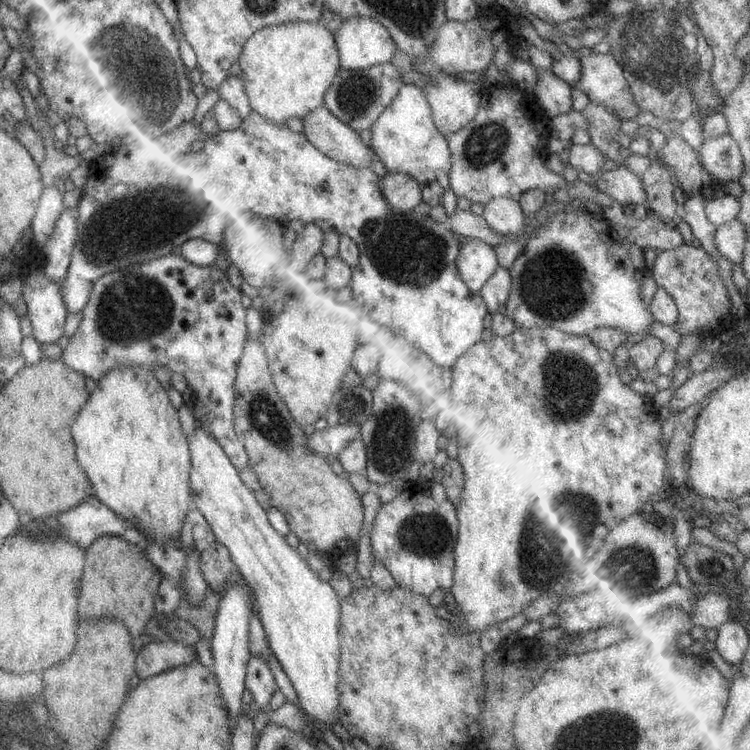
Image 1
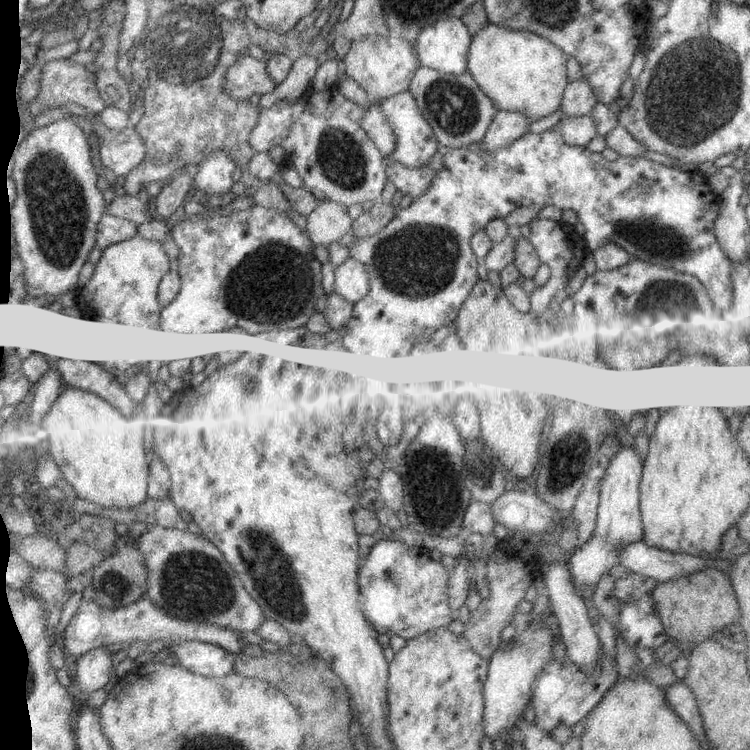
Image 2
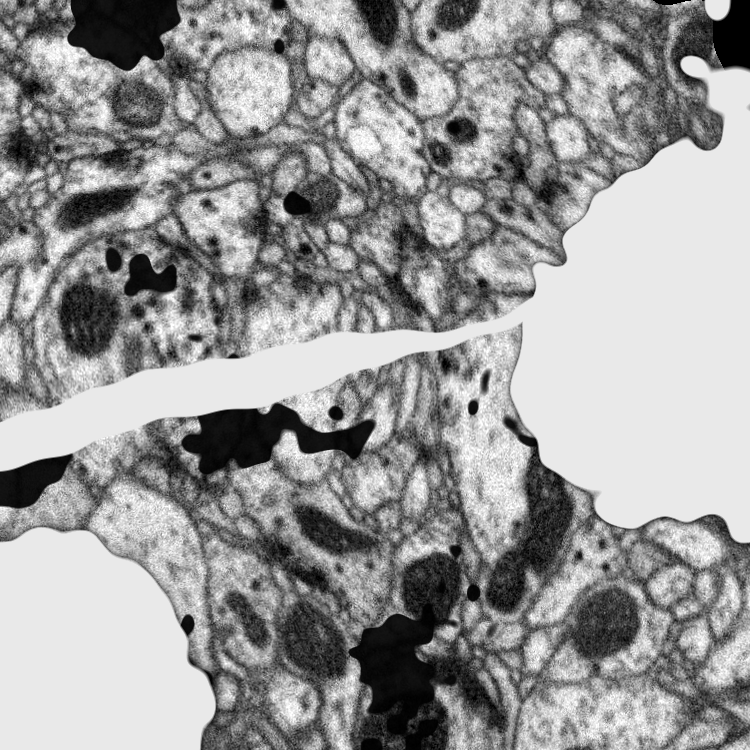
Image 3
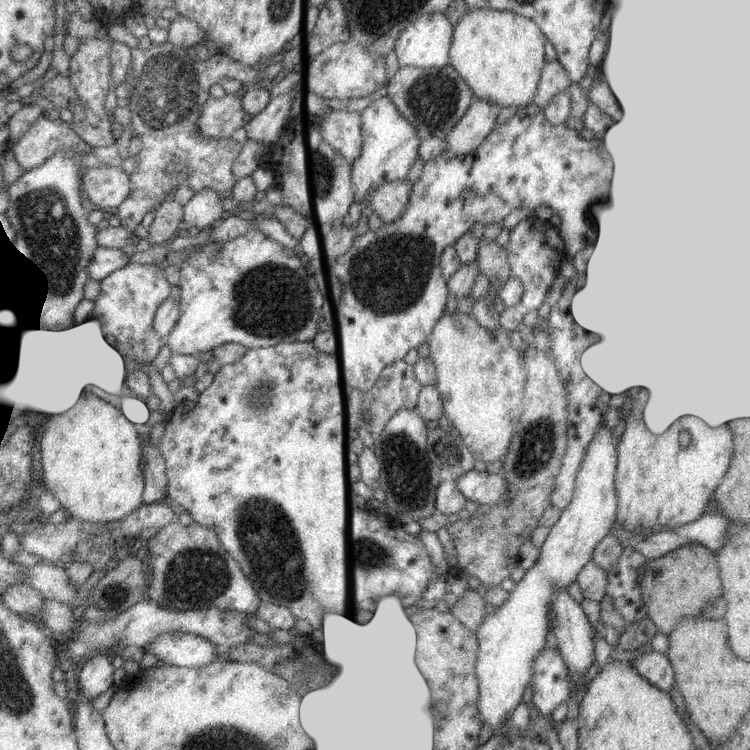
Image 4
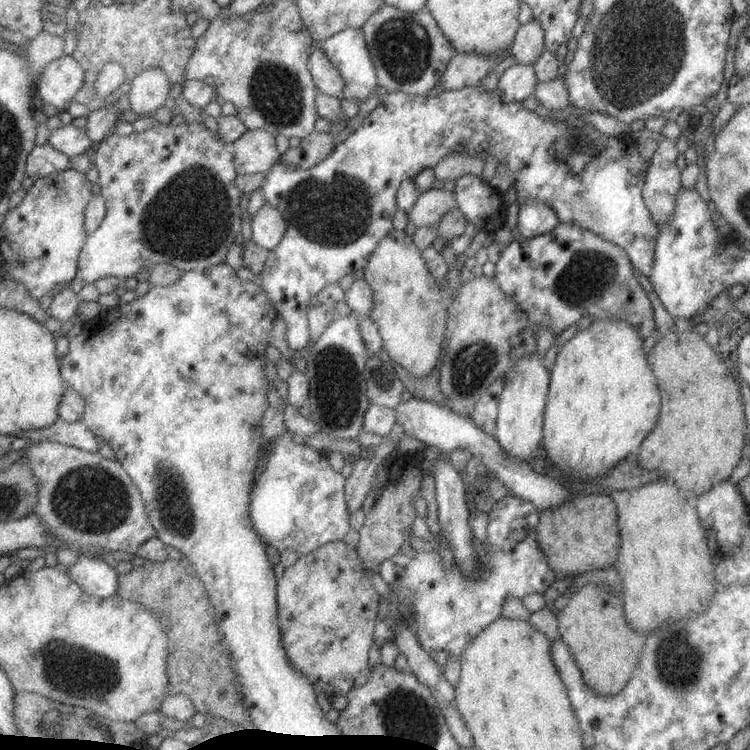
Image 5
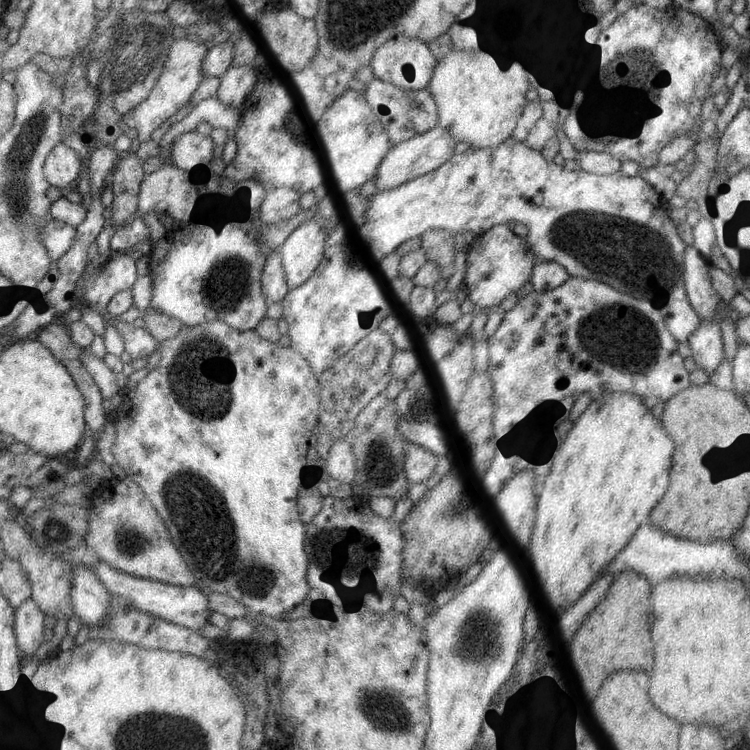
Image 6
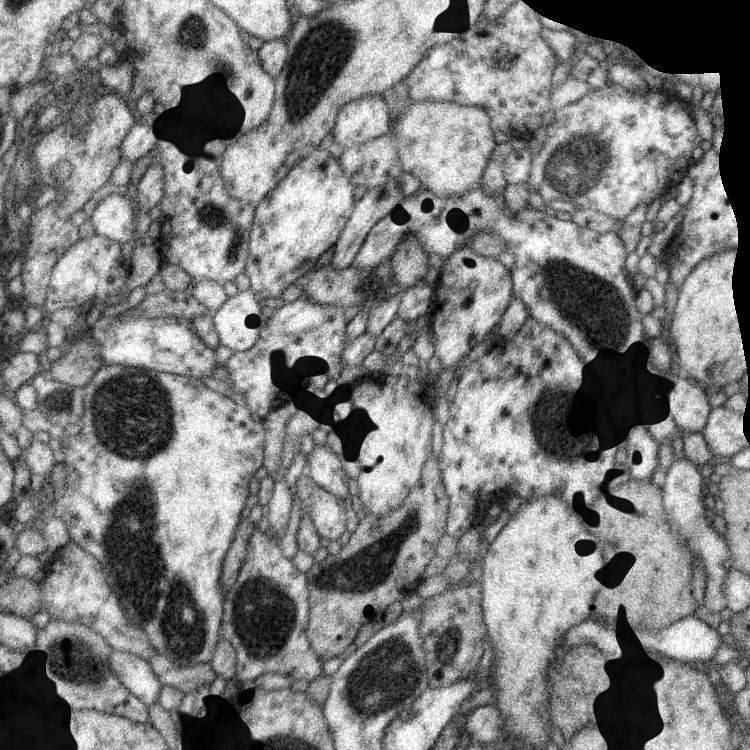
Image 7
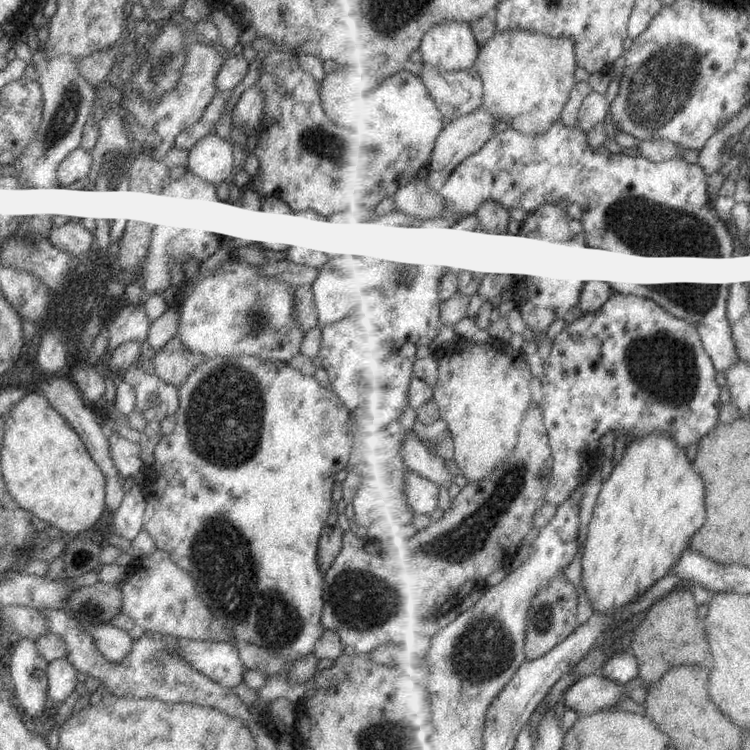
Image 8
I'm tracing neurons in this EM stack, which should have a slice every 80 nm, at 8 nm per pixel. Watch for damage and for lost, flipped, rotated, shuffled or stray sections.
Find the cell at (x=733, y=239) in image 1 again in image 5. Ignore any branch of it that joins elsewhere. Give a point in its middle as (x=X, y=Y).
(x=46, y=159)

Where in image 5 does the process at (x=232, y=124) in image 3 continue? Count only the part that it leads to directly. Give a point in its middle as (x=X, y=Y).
(x=478, y=16)

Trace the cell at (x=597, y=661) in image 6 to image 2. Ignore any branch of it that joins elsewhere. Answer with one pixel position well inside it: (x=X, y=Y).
(x=694, y=606)

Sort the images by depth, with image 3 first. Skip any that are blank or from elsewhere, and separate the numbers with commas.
3, 7, 8, 6, 1, 4, 2, 5

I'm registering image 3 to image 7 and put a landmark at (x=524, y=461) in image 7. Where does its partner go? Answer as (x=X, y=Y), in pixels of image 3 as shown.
(x=127, y=357)

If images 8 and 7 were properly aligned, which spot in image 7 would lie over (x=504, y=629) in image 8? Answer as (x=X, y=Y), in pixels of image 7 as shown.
(x=407, y=656)

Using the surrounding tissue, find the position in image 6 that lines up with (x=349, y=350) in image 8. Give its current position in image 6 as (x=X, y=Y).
(x=316, y=311)

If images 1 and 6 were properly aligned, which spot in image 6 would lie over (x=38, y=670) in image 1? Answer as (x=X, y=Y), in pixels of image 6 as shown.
(x=683, y=714)

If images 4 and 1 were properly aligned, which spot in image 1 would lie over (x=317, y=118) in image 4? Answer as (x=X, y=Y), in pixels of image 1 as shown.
(x=476, y=91)

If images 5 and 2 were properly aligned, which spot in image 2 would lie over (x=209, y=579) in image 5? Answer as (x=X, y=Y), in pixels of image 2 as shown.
(x=327, y=661)

